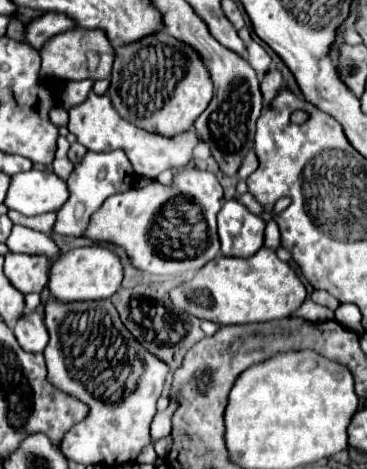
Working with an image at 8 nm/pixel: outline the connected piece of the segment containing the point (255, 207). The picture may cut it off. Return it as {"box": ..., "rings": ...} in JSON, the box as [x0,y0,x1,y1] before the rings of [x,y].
{"box":[235,192,263,215],"rings":[[[249,192],[243,193],[243,195],[237,195],[235,199],[237,199],[241,205],[245,205],[251,213],[255,213],[255,215],[259,215],[259,213],[263,211],[263,209],[261,209],[261,205],[259,205],[251,195],[249,195]]]}

